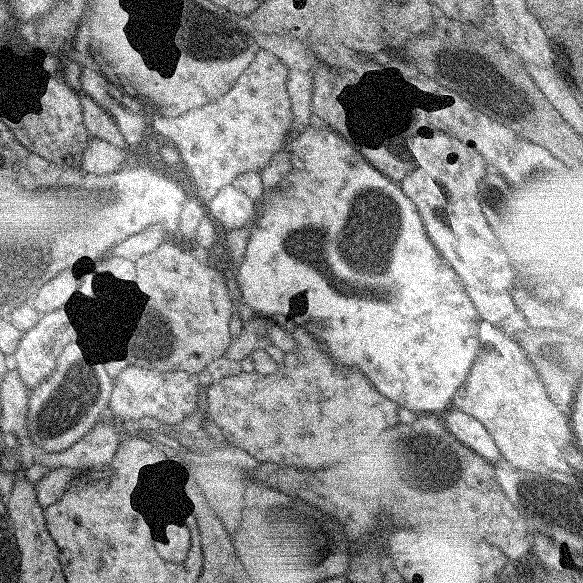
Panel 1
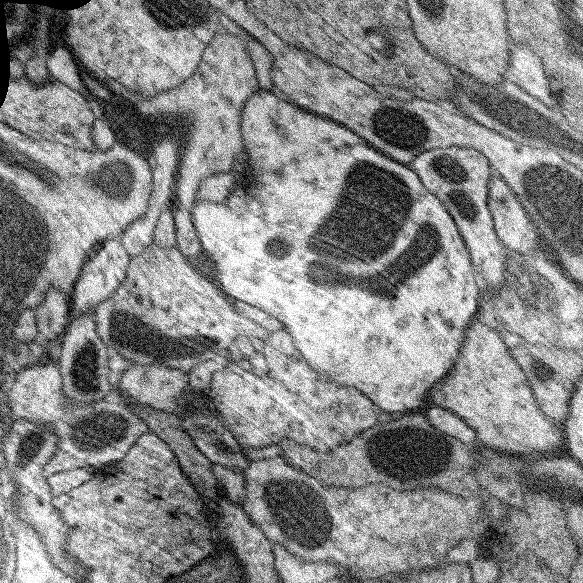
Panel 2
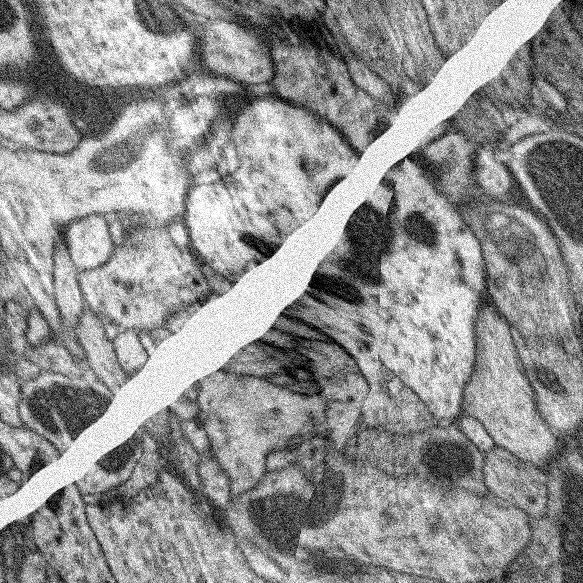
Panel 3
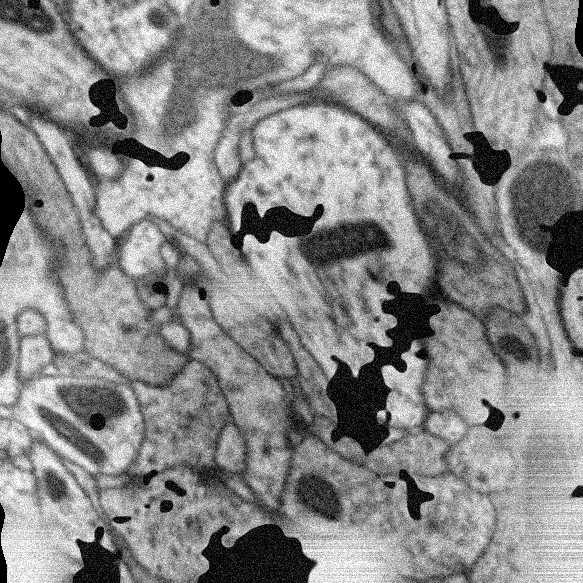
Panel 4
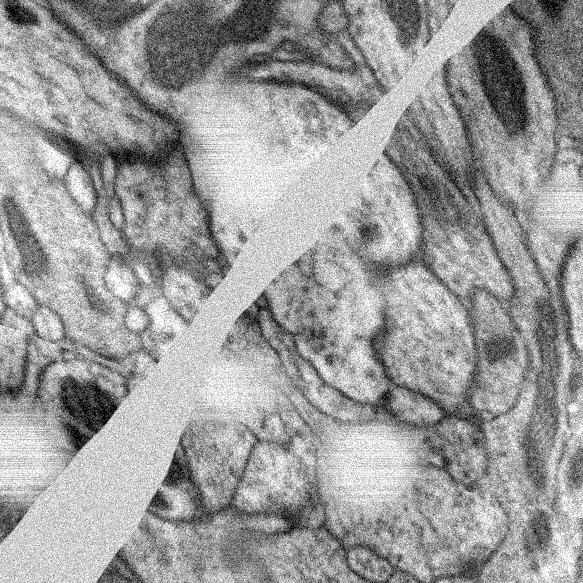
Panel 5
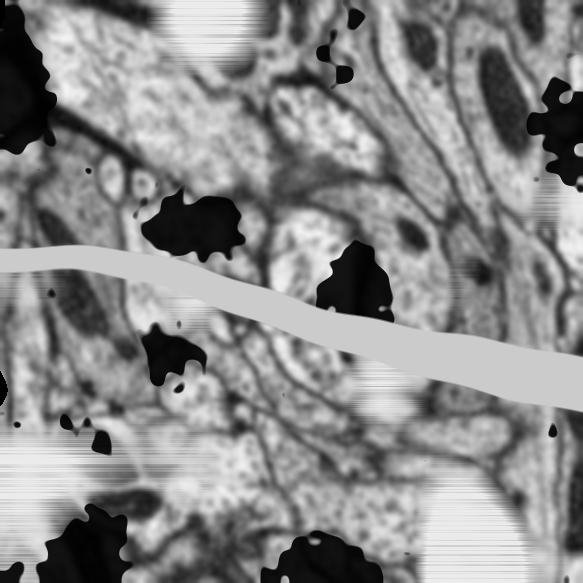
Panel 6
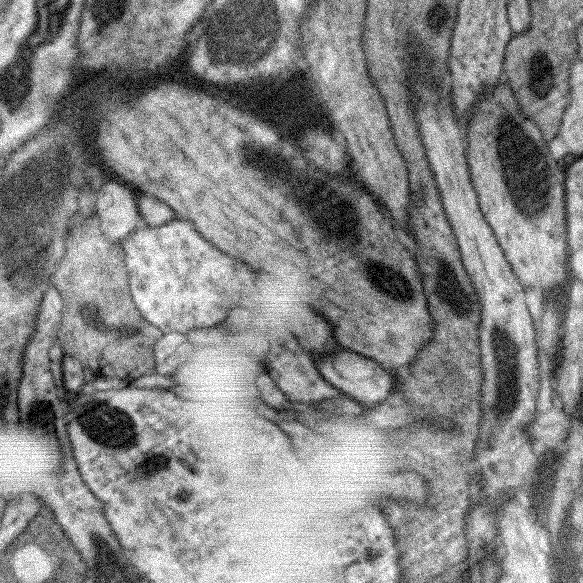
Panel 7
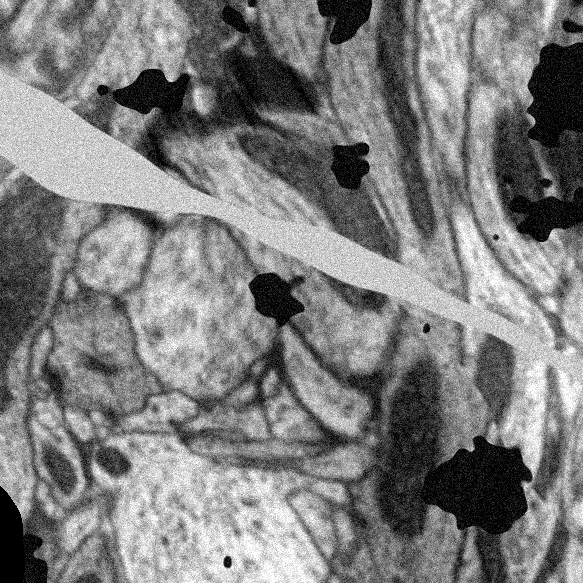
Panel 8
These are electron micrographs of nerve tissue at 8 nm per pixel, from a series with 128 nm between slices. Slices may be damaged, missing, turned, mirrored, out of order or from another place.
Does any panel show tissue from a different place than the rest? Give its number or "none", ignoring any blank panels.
none

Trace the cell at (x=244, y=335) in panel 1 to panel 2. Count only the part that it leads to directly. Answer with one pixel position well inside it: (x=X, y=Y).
(x=198, y=377)

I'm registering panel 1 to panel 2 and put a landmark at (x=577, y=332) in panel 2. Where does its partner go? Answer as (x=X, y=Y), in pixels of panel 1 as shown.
(x=573, y=310)

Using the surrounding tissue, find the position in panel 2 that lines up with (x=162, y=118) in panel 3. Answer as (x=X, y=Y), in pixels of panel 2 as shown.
(x=172, y=121)

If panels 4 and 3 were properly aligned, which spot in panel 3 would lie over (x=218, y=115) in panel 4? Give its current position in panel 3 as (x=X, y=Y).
(x=203, y=118)

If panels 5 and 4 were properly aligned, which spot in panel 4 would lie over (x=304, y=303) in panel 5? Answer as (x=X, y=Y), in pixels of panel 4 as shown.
(x=317, y=318)

